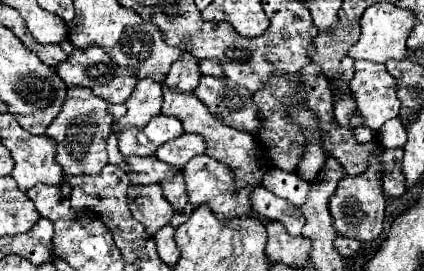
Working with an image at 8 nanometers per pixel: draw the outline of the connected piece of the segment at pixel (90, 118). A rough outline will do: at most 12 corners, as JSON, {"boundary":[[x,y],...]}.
{"boundary":[[70,87],[46,135],[68,175],[108,163],[108,103]]}

